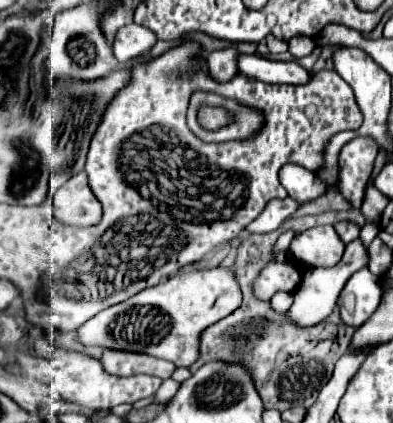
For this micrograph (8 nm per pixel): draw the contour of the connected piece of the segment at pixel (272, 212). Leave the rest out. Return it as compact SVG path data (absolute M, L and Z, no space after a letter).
M291 197L273 199L273 201L269 201L269 205L261 213L261 217L257 217L253 223L249 223L247 231L249 233L275 231L287 217L291 217L297 211L297 207L299 207L299 203L295 199L291 199Z

